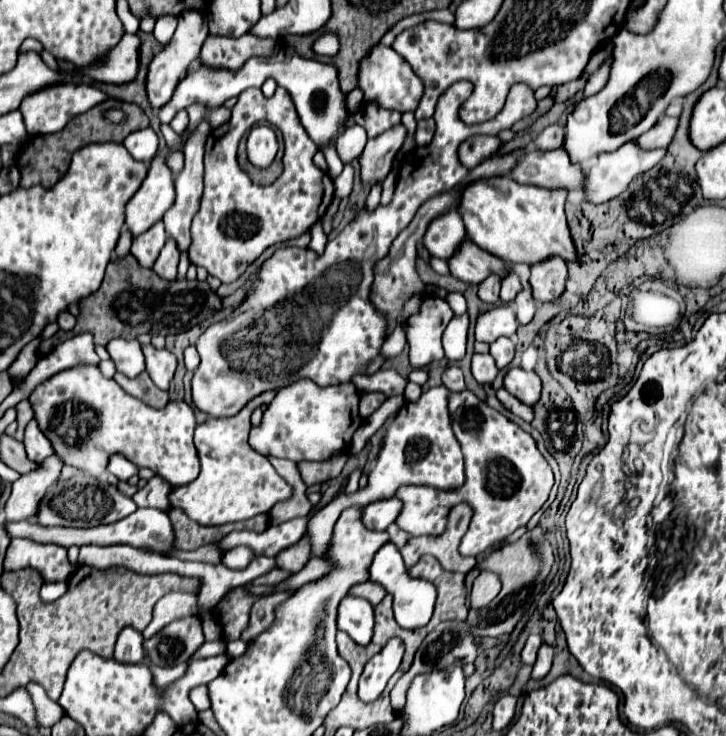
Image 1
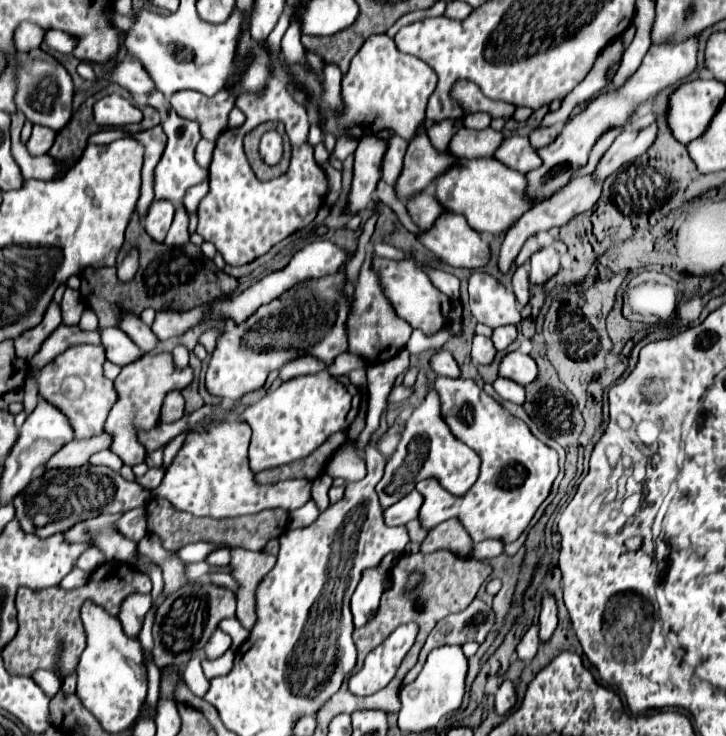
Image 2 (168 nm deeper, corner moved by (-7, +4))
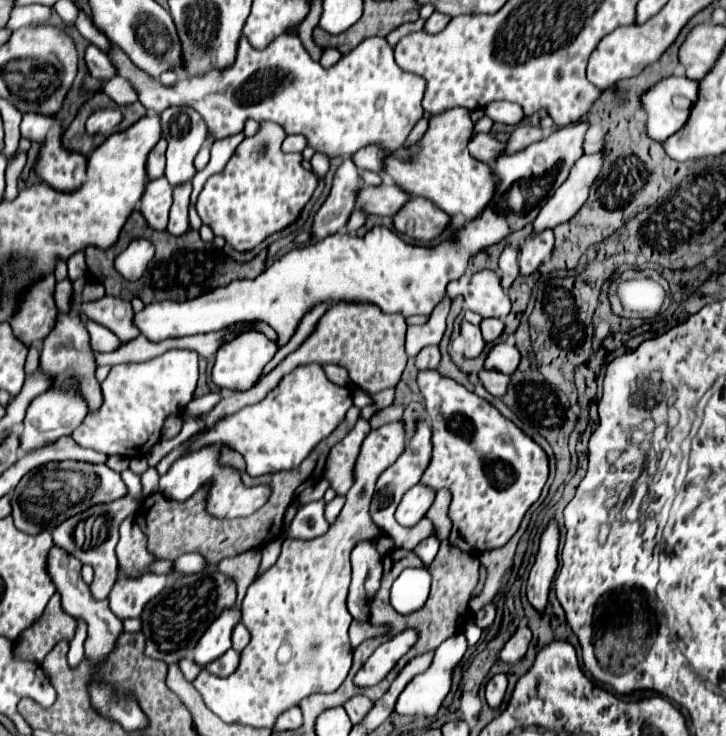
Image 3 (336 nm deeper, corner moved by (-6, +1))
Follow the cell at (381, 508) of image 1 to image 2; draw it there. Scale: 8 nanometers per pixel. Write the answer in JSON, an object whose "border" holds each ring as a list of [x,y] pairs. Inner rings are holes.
{"border":[[[412,490],[410,494],[406,494],[400,502],[396,502],[394,506],[384,510],[384,520],[388,526],[404,526],[406,522],[418,518],[420,506],[422,506],[424,498],[418,490]]]}

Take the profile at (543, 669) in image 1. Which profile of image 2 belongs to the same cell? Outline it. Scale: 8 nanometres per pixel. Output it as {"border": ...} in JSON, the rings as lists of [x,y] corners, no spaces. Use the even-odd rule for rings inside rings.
{"border":[[[552,594],[542,596],[542,610],[540,610],[540,640],[548,642],[552,632],[558,626],[558,610],[556,610],[556,600]]]}

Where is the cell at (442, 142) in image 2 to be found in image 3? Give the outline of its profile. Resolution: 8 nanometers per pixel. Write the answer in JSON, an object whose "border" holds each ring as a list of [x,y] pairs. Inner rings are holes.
{"border":[[[451,109],[451,113],[441,113],[439,117],[431,117],[429,129],[419,141],[419,145],[411,149],[399,149],[385,161],[385,173],[407,189],[407,193],[415,197],[425,197],[433,201],[447,215],[465,215],[467,221],[473,221],[485,211],[491,203],[499,179],[491,165],[477,161],[469,155],[467,143],[473,135],[473,121],[467,109]]]}

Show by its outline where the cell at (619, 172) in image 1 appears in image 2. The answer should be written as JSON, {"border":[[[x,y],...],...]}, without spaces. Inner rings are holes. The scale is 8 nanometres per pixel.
{"border":[[[580,176],[580,178],[574,178],[568,186],[564,186],[562,190],[558,190],[550,200],[546,202],[540,202],[536,206],[532,206],[532,210],[528,210],[528,214],[522,214],[520,220],[516,222],[516,226],[512,226],[512,230],[508,230],[504,242],[502,242],[502,250],[500,250],[500,258],[498,258],[498,266],[502,272],[508,272],[514,258],[518,256],[522,244],[526,242],[528,236],[532,234],[538,234],[542,230],[550,230],[554,226],[564,226],[568,220],[572,220],[574,216],[590,210],[594,206],[594,202],[600,198],[600,192],[602,192],[602,184],[596,184],[590,176]]]}

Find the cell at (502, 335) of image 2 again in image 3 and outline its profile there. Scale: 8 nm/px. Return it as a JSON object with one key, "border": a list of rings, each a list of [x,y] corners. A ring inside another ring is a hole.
{"border":[[[483,319],[481,321],[481,333],[483,333],[483,339],[487,343],[501,337],[503,331],[505,331],[505,323],[501,319]]]}

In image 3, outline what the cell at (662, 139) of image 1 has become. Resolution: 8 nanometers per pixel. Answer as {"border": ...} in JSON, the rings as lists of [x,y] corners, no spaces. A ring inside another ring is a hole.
{"border":[[[593,153],[583,155],[573,165],[567,181],[555,191],[555,197],[547,201],[547,205],[533,221],[533,233],[541,233],[543,229],[553,229],[555,225],[569,221],[585,205],[591,187],[603,169],[603,161],[603,153]]]}

